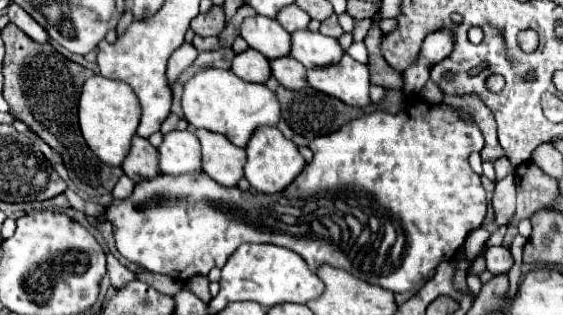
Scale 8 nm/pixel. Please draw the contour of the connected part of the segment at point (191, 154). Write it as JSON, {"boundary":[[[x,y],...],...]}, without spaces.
{"boundary":[[[191,129],[167,133],[159,147],[159,155],[163,173],[169,175],[203,173],[201,145],[197,143],[197,135]]]}

